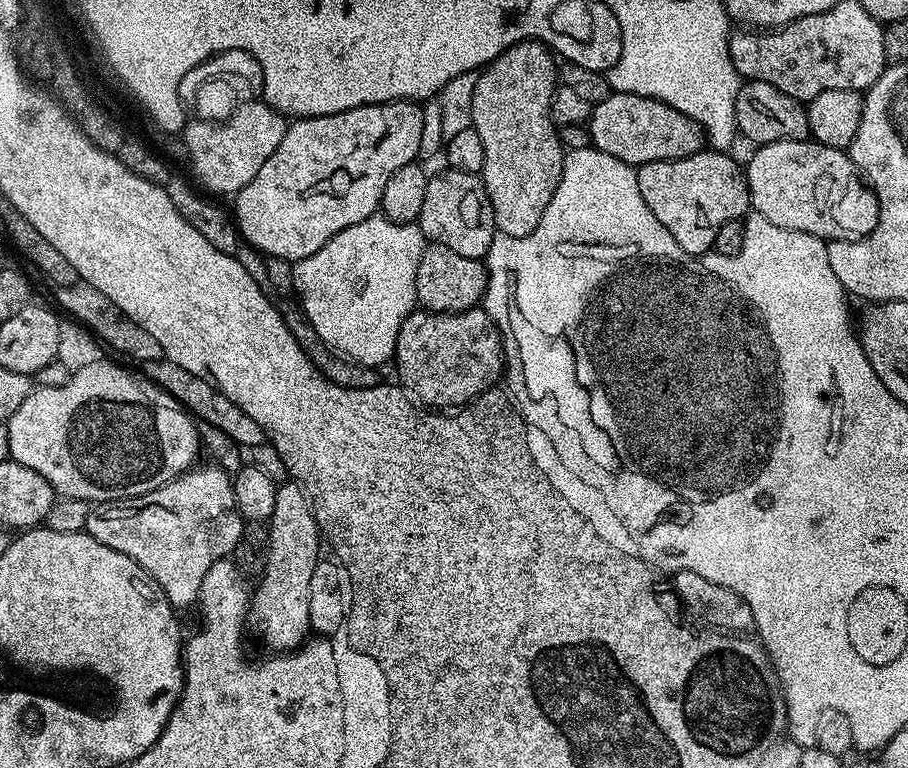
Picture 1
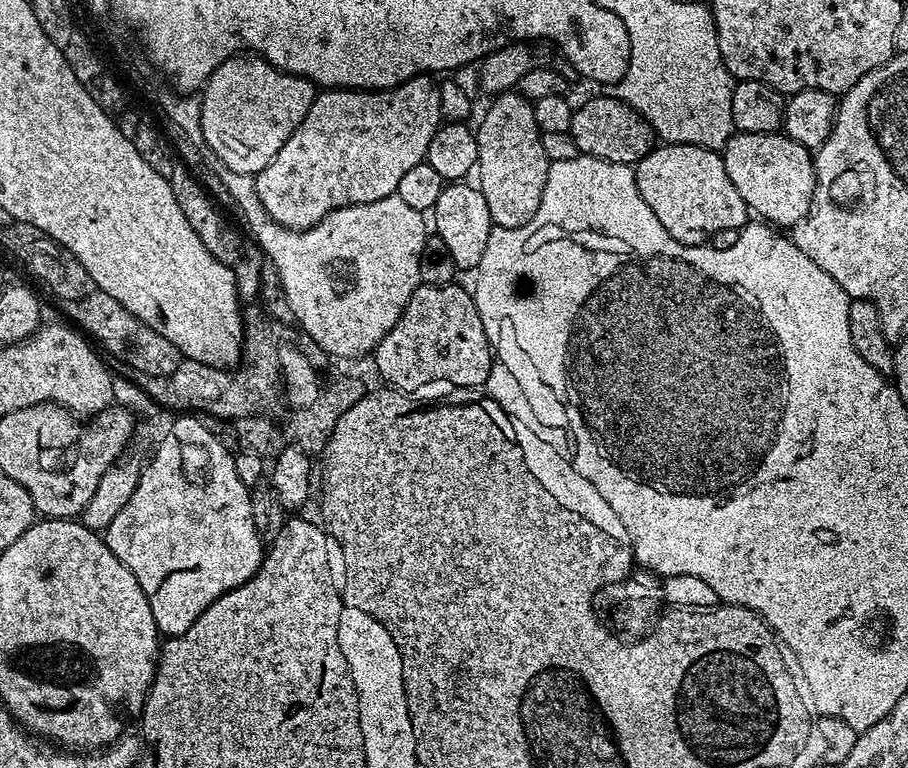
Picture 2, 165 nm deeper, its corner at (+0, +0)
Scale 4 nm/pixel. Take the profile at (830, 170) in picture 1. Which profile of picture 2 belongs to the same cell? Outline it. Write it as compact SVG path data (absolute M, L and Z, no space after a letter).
M736 132L722 149L722 155L730 182L738 186L738 194L742 194L755 215L760 215L757 217L784 230L808 217L816 198L816 161L806 146L780 132Z

